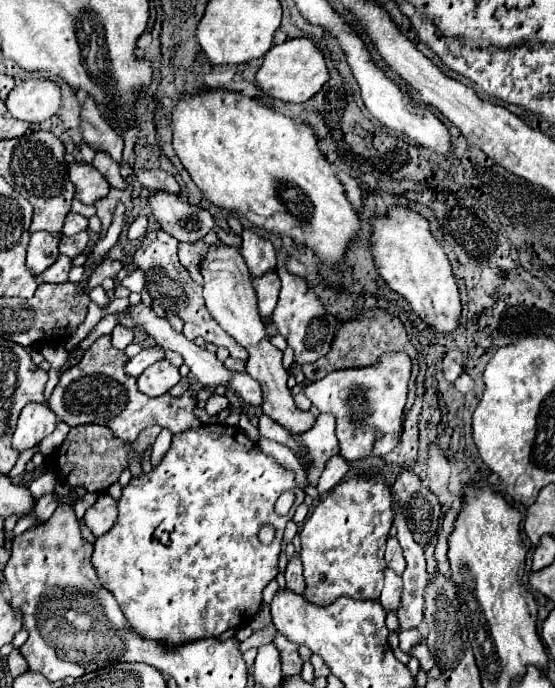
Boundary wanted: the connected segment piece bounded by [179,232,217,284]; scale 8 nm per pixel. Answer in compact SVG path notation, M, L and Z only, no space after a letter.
M209 232L205 238L201 238L197 242L179 242L179 260L189 270L193 280L199 282L199 284L203 284L203 278L201 278L201 272L199 272L199 260L209 250L213 240L217 242L215 232Z

